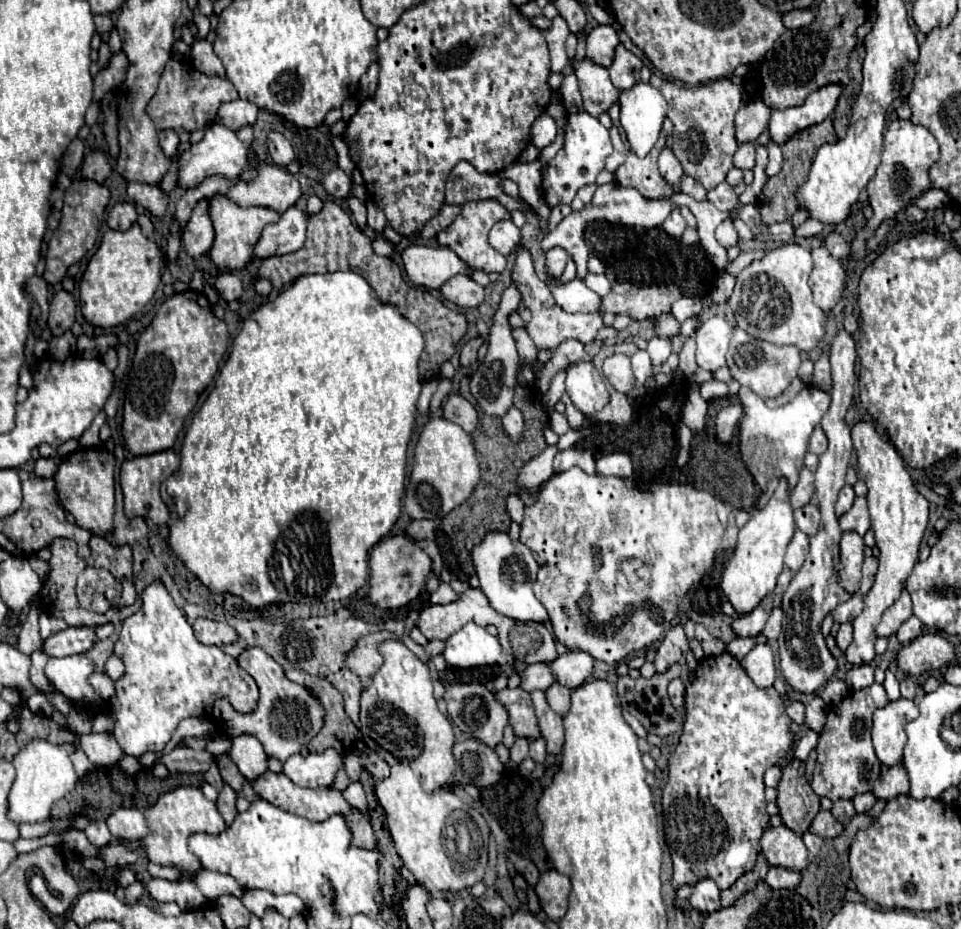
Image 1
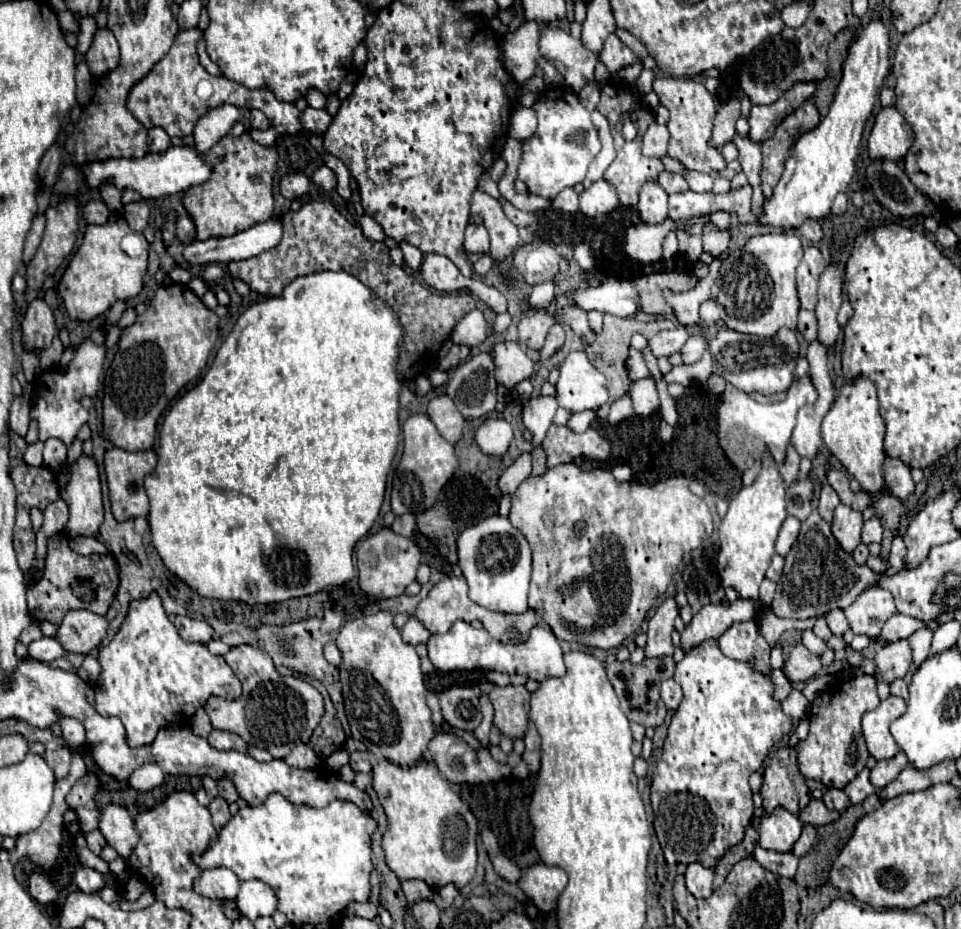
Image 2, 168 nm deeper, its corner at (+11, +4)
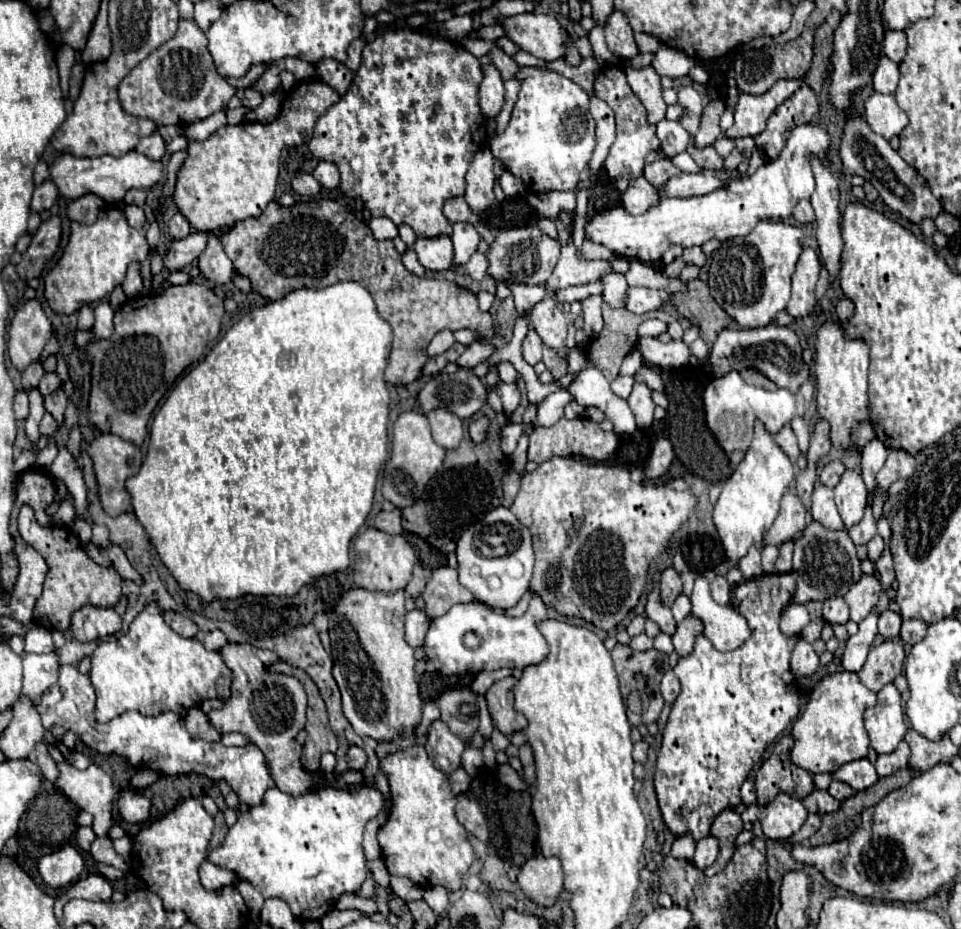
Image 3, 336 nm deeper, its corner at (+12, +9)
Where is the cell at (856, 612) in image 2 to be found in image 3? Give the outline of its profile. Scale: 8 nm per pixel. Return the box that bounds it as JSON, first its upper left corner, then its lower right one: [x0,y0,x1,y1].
[843,574,881,622]

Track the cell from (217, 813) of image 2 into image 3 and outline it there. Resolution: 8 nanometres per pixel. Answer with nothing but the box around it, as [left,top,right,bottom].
[209,812,227,850]

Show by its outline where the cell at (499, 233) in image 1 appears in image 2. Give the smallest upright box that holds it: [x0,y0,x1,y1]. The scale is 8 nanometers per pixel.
[464,223,490,253]

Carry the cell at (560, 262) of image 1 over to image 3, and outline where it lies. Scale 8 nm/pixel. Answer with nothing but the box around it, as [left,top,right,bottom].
[487,224,561,284]

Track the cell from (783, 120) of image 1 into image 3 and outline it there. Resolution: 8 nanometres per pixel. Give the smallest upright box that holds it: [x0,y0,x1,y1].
[725,80,803,138]

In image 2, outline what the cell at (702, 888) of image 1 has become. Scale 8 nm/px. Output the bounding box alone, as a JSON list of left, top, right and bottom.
[686,863,714,899]

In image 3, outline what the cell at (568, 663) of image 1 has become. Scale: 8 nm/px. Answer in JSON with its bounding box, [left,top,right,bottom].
[425,594,557,674]

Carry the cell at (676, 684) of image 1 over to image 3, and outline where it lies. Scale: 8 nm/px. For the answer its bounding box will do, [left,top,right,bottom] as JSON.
[661,670,679,704]

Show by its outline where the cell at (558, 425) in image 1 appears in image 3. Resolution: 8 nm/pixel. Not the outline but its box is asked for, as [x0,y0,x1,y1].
[569,362,637,434]

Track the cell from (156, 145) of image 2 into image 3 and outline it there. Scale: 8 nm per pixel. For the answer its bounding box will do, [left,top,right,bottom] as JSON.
[137,132,165,160]

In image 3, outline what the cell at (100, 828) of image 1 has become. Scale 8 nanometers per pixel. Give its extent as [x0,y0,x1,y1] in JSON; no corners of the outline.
[91,836,129,872]

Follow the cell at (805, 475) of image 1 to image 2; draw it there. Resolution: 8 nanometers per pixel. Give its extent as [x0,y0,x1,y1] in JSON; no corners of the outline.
[780,445,800,485]

